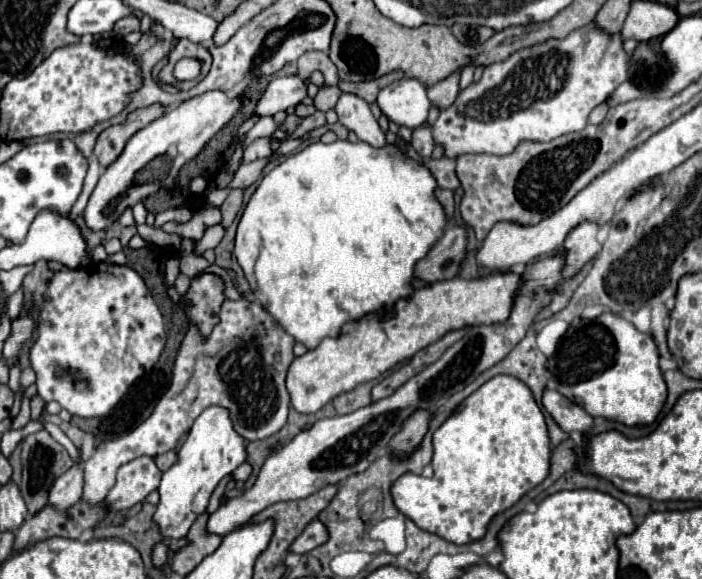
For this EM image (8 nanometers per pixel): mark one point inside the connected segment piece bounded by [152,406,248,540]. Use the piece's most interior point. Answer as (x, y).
(214, 449)

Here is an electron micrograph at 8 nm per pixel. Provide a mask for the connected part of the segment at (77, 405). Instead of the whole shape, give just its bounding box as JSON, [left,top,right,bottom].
[28,262,166,418]

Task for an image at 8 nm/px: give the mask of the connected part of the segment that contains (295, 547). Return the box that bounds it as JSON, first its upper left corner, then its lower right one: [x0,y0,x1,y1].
[290,520,328,554]

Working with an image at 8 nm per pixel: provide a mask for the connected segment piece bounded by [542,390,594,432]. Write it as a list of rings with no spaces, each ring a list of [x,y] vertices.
[[[546,390],[544,398],[542,398],[542,404],[552,414],[552,418],[556,420],[556,424],[564,432],[574,432],[574,430],[586,432],[594,424],[594,418],[588,412],[584,412],[584,408],[580,408],[574,402],[570,402],[560,392]]]

